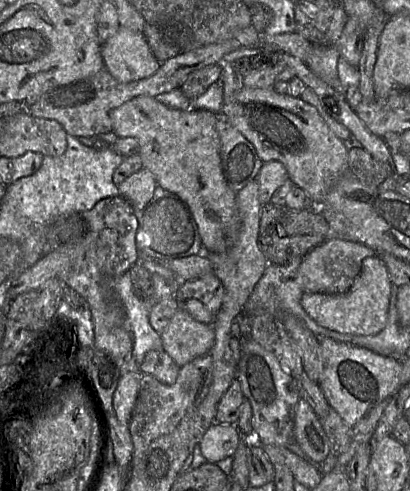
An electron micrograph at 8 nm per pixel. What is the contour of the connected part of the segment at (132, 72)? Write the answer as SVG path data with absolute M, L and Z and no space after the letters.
M121 26L102 44L101 55L106 70L120 83L147 78L160 66L143 32Z

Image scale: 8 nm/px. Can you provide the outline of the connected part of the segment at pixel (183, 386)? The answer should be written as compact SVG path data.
M208 353L180 367L172 385L163 384L149 374L140 374L139 392L128 424L133 443L130 465L137 465L153 441L171 433L187 412L202 402L211 383L211 370L212 359Z

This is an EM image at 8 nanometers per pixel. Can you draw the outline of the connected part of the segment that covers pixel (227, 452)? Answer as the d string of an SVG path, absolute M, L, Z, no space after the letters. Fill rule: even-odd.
M214 422L203 434L198 447L207 462L215 463L232 457L241 438L242 434L235 424Z

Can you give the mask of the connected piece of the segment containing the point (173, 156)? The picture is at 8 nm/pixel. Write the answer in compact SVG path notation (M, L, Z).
M137 96L109 112L113 133L132 137L139 143L138 155L143 168L155 177L157 185L177 195L189 208L198 228L205 253L223 253L235 242L240 229L236 193L228 186L222 169L220 139L216 130L216 114L208 110L178 110L150 96Z

